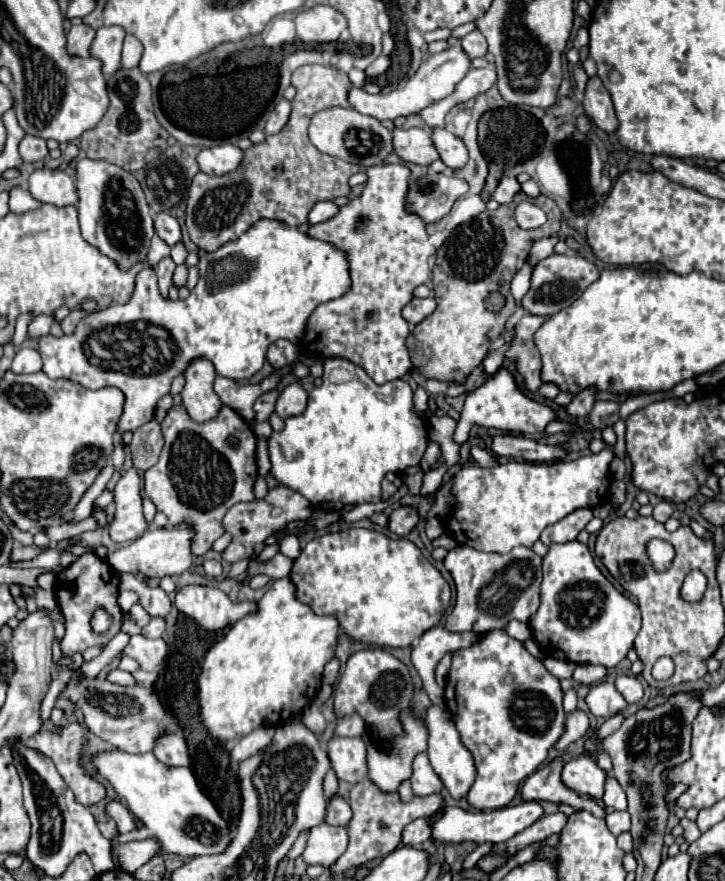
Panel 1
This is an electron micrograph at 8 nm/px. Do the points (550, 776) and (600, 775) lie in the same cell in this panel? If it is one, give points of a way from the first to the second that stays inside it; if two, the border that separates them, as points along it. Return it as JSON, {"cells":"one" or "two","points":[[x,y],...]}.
{"cells":"two","points":[[565,758],[564,767],[562,768],[560,778],[562,779],[562,782],[570,790],[574,790],[574,792],[580,794]]}

